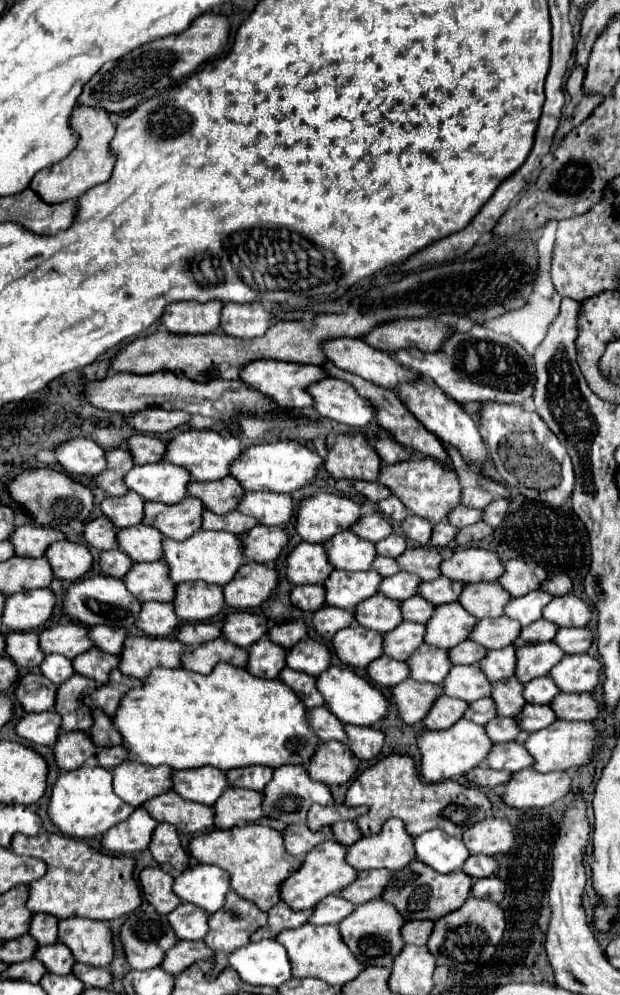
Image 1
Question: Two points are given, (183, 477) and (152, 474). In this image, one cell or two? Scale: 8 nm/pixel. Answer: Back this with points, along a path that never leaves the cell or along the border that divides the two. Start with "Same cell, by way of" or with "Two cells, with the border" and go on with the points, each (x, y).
Same cell, by way of (165, 473)

